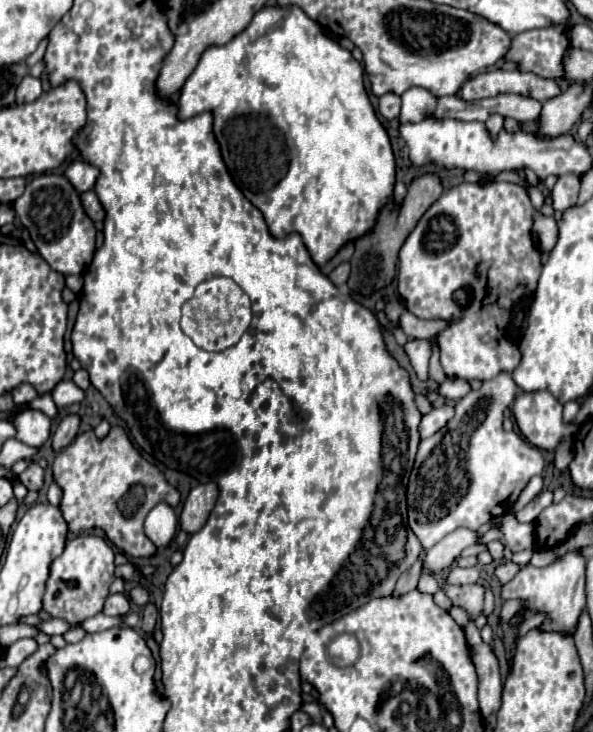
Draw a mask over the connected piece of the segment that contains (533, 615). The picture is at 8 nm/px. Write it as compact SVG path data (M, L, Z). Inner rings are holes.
M527 611L524 615L523 623L520 628L518 628L518 635L523 636L523 634L526 634L529 630L531 630L531 628L539 626L545 618L545 613Z

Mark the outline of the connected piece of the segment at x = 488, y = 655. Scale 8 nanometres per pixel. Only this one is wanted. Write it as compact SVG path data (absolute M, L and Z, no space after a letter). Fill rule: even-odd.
M471 620L465 626L465 636L471 648L471 658L477 666L479 674L479 708L483 716L491 716L499 712L501 706L501 674L499 664L493 650L481 640L479 628Z

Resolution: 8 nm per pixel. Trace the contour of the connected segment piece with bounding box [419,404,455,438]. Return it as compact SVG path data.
M445 404L445 406L439 406L439 408L433 408L429 414L423 416L421 424L419 424L419 434L421 438L429 438L433 436L437 430L441 430L455 414L455 408L451 404Z

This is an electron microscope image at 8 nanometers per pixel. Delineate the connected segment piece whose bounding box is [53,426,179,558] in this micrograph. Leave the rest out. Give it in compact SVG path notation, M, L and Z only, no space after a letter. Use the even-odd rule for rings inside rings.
M113 426L103 440L93 430L77 436L57 454L53 478L63 490L59 508L69 530L79 534L99 526L131 558L149 558L155 554L155 544L143 532L143 520L149 510L159 502L167 502L169 506L179 504L179 492L165 480L157 466L149 466L143 460L121 426Z

